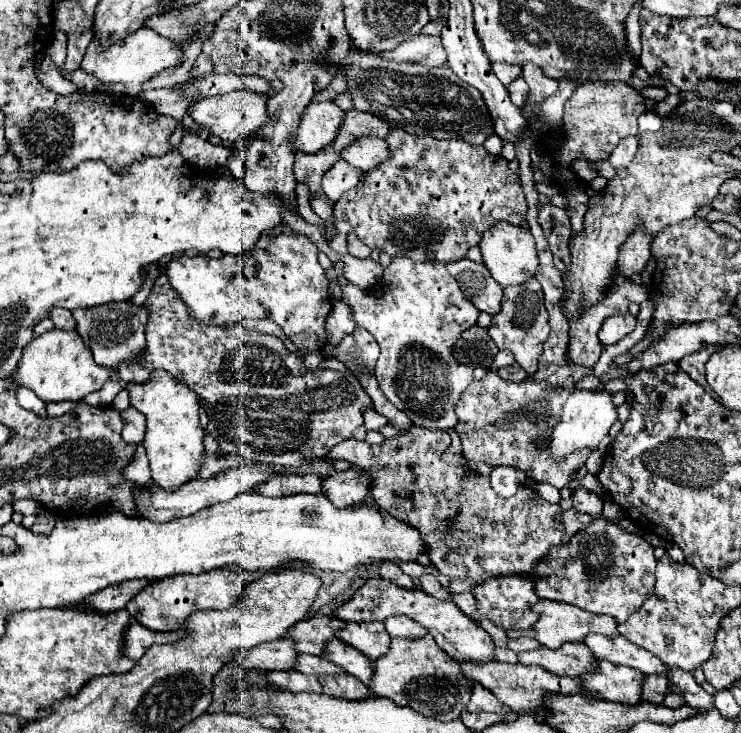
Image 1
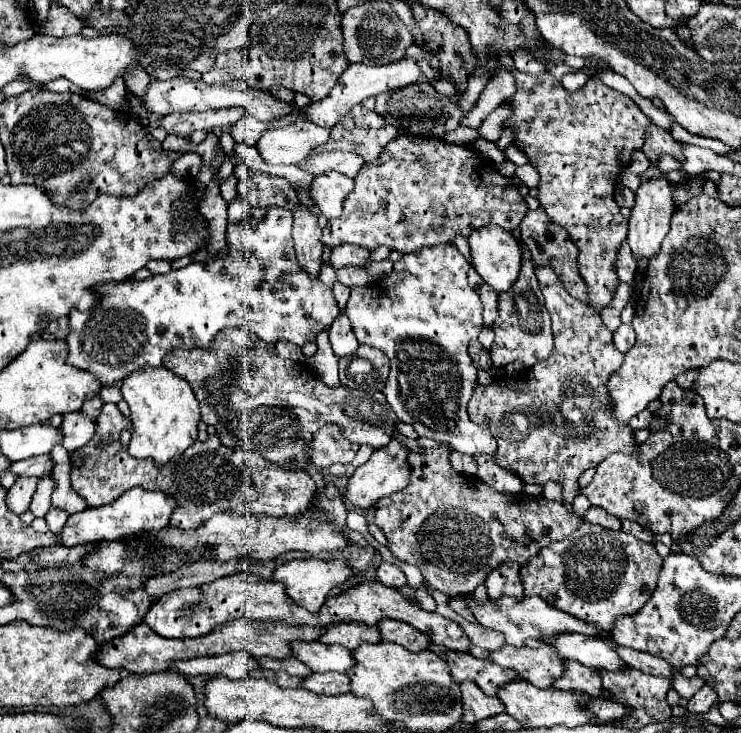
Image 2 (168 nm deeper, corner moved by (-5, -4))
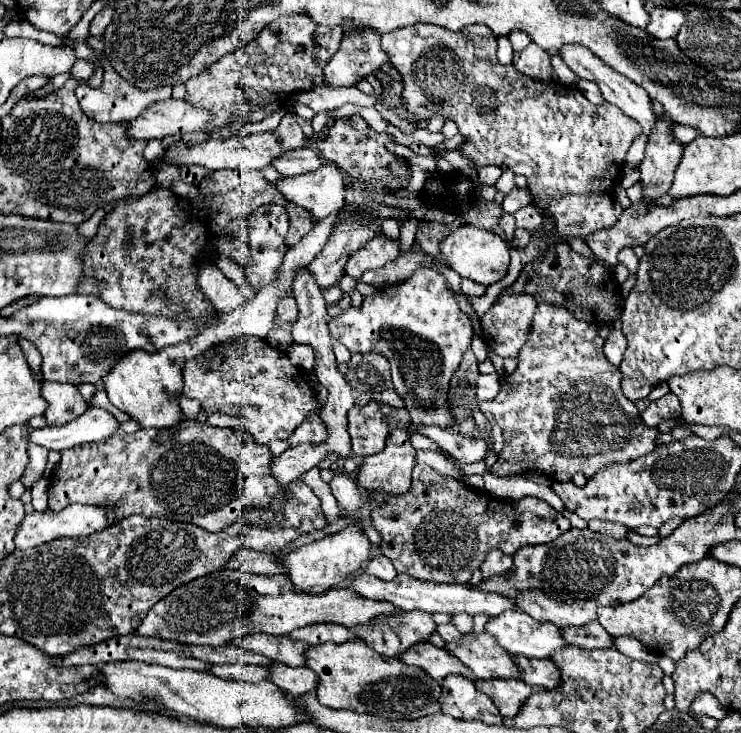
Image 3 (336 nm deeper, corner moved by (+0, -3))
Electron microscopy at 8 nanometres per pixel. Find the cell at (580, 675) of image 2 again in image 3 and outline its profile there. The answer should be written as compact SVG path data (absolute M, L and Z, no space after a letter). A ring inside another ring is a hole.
M514 656L514 664L520 668L520 678L530 686L540 686L546 690L558 688L560 674L558 668L550 660Z

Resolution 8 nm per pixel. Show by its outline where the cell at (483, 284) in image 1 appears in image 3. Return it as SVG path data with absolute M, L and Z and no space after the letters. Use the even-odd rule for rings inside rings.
M464 278L464 280L462 280L462 292L464 292L466 296L482 296L482 294L486 292L486 288L484 288L482 284L476 284L476 282Z

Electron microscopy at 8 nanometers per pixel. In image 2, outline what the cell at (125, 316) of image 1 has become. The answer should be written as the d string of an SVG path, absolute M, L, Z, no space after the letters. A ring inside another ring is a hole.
M251 207L245 219L251 227L251 237L241 243L241 233L231 235L229 253L225 259L189 263L181 269L171 269L165 275L153 275L149 279L127 279L121 283L101 285L101 301L91 311L69 313L69 335L65 343L69 345L69 365L93 373L103 385L117 385L129 373L141 371L145 367L159 367L161 359L177 347L209 347L213 335L227 327L245 327L257 337L269 343L281 339L291 341L299 347L313 343L321 331L327 331L333 319L339 315L335 297L323 281L309 281L309 275L301 265L297 265L293 249L293 215L289 209L281 207Z

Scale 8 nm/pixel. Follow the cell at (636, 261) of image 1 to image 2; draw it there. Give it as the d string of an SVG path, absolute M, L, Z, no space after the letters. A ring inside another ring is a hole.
M665 177L641 183L641 187L635 193L635 205L629 215L629 237L627 237L627 243L631 247L635 261L651 259L657 255L657 251L661 249L661 241L669 233L669 221L673 211L675 211L673 195L669 189L669 181Z

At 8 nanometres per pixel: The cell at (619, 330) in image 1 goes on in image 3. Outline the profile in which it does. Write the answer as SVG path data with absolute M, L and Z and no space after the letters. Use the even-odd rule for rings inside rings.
M610 328L610 334L606 336L606 342L604 342L604 354L606 354L608 362L618 366L622 362L624 350L626 350L626 338L624 338L622 330Z

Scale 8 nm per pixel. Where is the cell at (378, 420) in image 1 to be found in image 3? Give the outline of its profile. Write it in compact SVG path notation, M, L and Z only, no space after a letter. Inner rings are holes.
M412 434L412 446L416 450L440 450L440 446L436 442L432 442L432 440L424 438L424 436L416 436L416 434Z

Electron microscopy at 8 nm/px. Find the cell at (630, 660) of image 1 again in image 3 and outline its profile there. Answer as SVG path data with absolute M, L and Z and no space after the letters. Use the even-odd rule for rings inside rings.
M516 610L502 612L496 620L488 620L484 630L512 656L522 654L528 658L548 658L552 652L568 646L558 626L538 622Z

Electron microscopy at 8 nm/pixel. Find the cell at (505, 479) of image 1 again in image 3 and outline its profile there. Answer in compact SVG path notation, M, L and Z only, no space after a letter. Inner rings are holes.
M408 422L410 432L418 432L430 440L434 440L442 450L446 450L450 456L454 456L460 464L472 464L485 459L488 445L484 440L476 438L464 438L460 434L450 434L444 428L424 428L424 424L412 424Z

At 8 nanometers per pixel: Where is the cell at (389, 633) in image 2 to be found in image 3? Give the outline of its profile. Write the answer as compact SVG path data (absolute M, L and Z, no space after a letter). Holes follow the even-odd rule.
M398 612L380 614L368 624L354 626L354 632L372 650L382 656L398 656L410 646L424 642L432 634L436 622L430 612Z

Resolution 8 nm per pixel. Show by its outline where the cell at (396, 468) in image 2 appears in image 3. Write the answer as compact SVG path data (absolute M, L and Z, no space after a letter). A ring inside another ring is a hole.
M396 428L388 436L384 452L364 458L356 482L368 492L404 494L410 488L414 466L416 450L410 444L410 432L406 428Z

